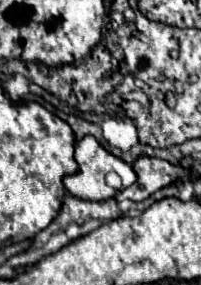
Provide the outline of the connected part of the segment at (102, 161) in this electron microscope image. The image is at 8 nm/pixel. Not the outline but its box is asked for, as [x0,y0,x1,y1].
[64,135,138,201]

